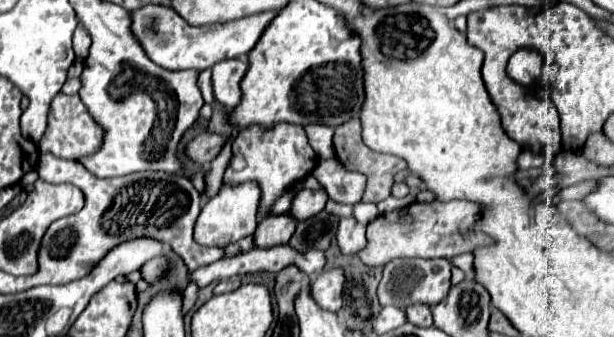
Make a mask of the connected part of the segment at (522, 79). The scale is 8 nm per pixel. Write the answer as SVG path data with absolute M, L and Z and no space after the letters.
M517 50L513 56L511 56L511 66L507 68L507 74L517 82L517 84L523 84L523 86L529 86L533 84L535 80L539 80L541 76L541 66L543 66L543 58L539 52L535 50Z

